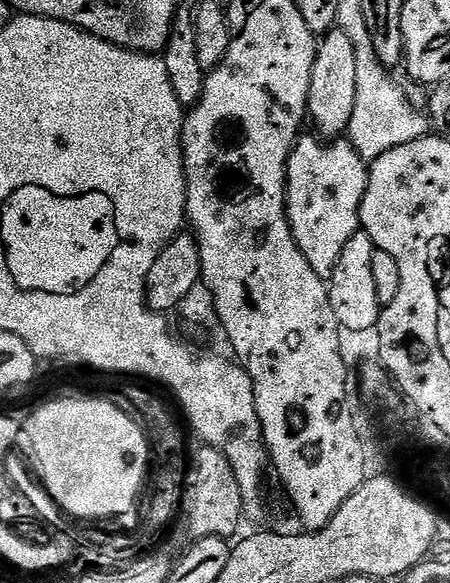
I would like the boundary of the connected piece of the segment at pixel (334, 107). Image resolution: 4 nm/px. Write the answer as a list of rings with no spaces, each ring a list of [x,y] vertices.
[[[333,30],[319,41],[314,58],[314,74],[310,74],[308,116],[315,131],[324,138],[340,138],[347,133],[350,118],[354,118],[354,94],[358,86],[358,57],[354,54],[354,42],[344,32]]]

